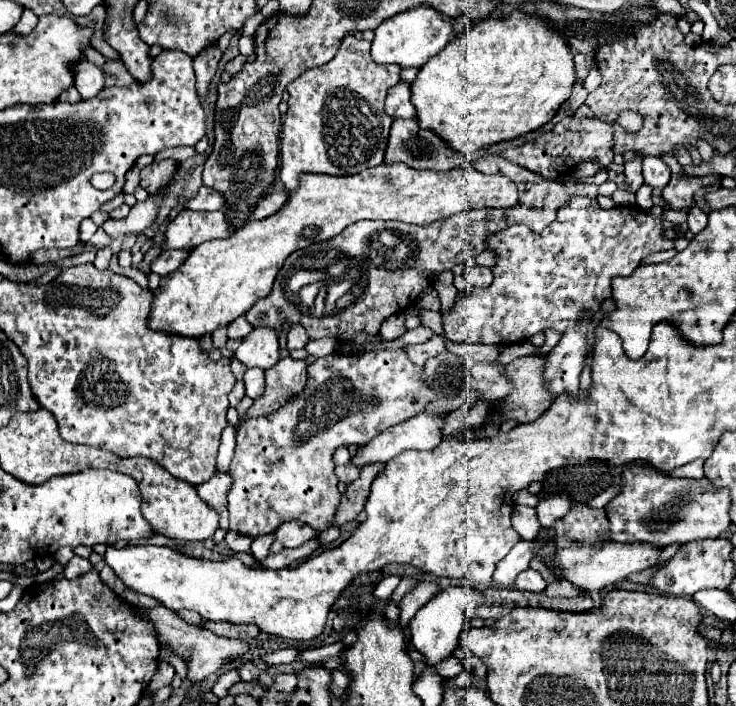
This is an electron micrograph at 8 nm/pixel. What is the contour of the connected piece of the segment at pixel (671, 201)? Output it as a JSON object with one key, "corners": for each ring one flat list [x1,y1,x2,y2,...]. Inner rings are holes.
{"corners":[[668,154,666,158,662,158,670,170,672,170,672,180,668,182,668,188,662,190,662,198,666,200,666,204,672,208,672,210,684,210,684,208,690,208,694,204,694,192,700,188,700,186,706,186,706,184,714,184,720,180,718,174,710,174,706,178,686,178,684,172,682,172,682,166,678,164,678,160]]}

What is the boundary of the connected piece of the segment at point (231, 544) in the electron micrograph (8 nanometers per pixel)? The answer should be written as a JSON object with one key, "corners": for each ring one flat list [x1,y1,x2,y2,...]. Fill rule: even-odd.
{"corners":[[226,532,226,544,230,550,234,552,250,552,250,544,252,544,252,538,250,536,240,536,236,532]]}

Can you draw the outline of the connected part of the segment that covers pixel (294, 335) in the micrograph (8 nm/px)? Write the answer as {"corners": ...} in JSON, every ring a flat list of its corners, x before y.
{"corners":[[294,324,294,328,292,328,290,334,288,334,288,350,304,348,306,342,308,342,308,334,306,334,306,330,304,330,300,324]]}

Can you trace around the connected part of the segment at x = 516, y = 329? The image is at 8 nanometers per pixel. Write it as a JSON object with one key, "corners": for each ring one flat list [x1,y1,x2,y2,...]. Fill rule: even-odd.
{"corners":[[576,196,568,200,556,214,556,220,540,234,528,226,512,226,504,232,496,232,494,250,498,252,498,264,494,266,494,284,488,288,472,288,460,298,456,296,454,306,442,312,444,338,450,342,482,342,482,344,514,344,530,340,538,332,558,330,566,332,580,316,582,308,596,312,604,298,612,296,612,278,630,276,634,268,652,252,674,248,672,240,662,236,662,218,650,216,640,206,614,206,602,210,596,198]]}

